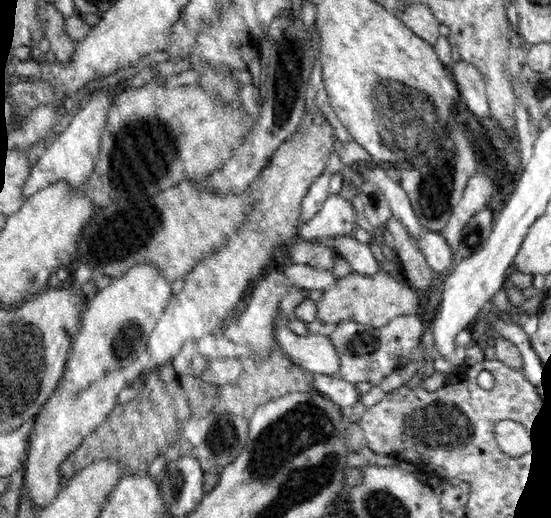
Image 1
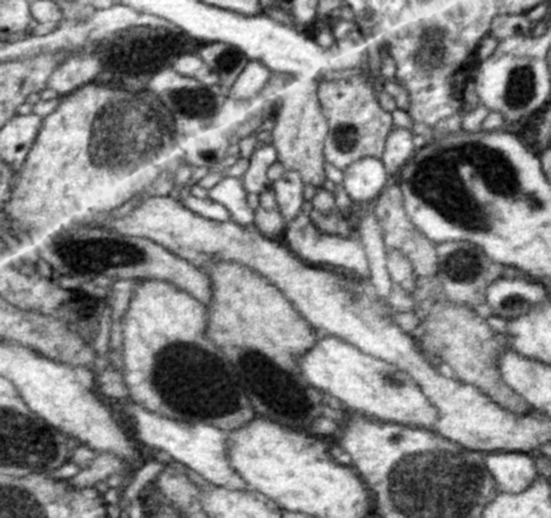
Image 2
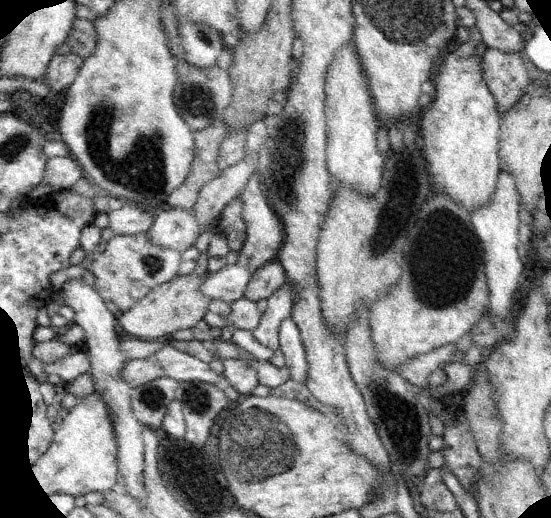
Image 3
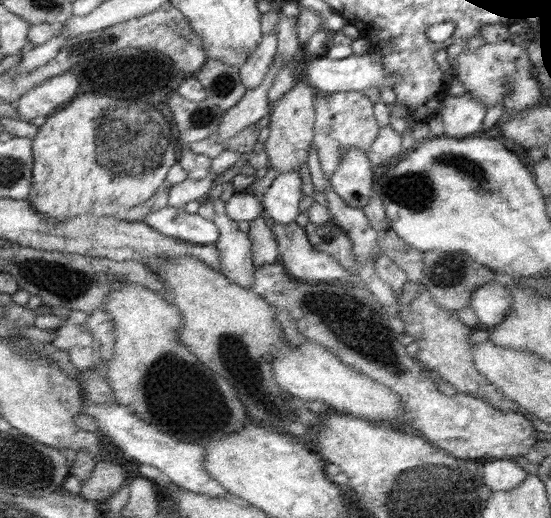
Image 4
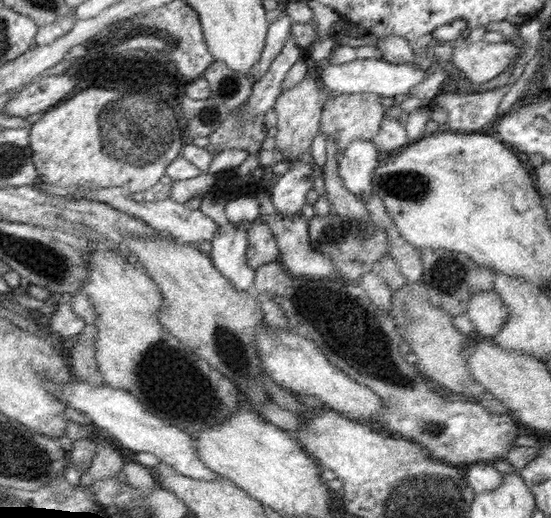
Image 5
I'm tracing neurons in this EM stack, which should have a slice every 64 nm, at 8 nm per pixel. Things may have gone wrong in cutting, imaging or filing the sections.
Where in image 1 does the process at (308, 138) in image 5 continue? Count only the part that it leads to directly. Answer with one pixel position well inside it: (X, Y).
(375, 301)

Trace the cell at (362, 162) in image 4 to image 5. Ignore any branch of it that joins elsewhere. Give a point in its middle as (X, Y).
(358, 165)

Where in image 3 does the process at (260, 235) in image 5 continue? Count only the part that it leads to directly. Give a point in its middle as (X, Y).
(264, 282)

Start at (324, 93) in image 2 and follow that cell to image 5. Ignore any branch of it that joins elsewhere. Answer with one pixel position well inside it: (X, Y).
(353, 116)

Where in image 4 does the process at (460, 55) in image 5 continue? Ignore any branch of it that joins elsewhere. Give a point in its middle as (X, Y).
(484, 73)

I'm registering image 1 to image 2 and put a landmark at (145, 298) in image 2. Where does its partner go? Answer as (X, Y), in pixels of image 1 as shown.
(237, 112)

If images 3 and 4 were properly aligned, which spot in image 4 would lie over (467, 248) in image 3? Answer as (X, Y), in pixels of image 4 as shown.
(185, 428)

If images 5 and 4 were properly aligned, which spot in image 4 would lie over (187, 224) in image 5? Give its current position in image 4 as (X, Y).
(189, 228)

